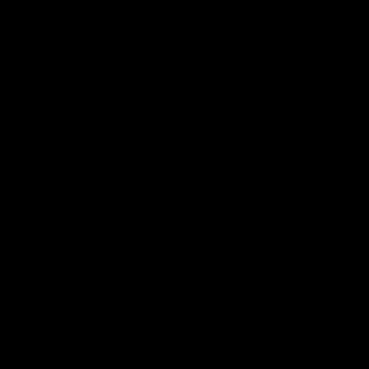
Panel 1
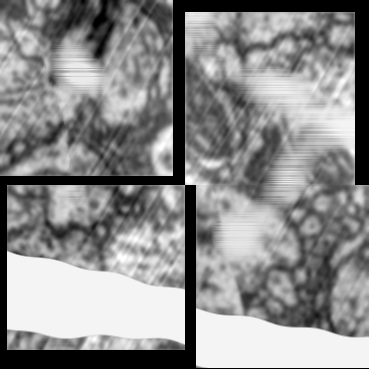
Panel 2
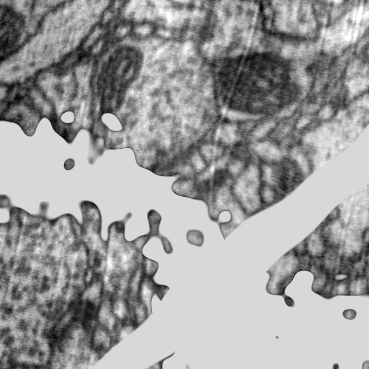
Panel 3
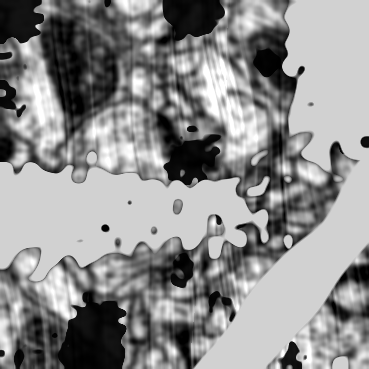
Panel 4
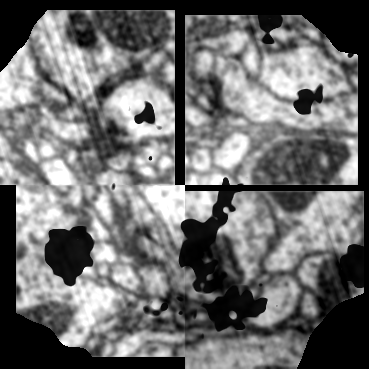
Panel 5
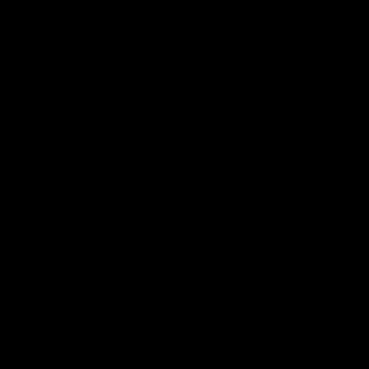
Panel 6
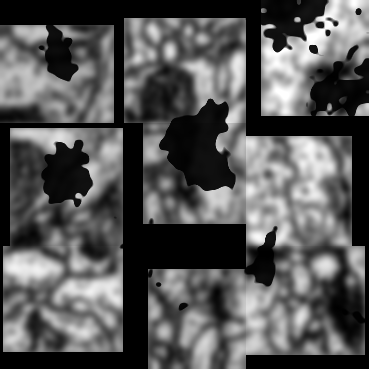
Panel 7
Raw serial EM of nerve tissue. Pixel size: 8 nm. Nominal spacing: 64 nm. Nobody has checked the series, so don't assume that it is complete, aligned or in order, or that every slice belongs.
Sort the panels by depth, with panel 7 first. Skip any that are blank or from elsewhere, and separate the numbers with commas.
7, 5, 4, 3, 2

